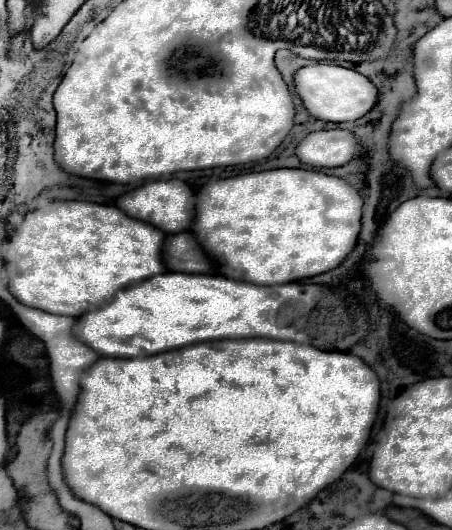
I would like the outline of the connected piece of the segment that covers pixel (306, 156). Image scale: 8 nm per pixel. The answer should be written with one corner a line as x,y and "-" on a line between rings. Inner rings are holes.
343,129
315,131
299,141
295,155
301,163
311,167
341,167
357,153
355,135

